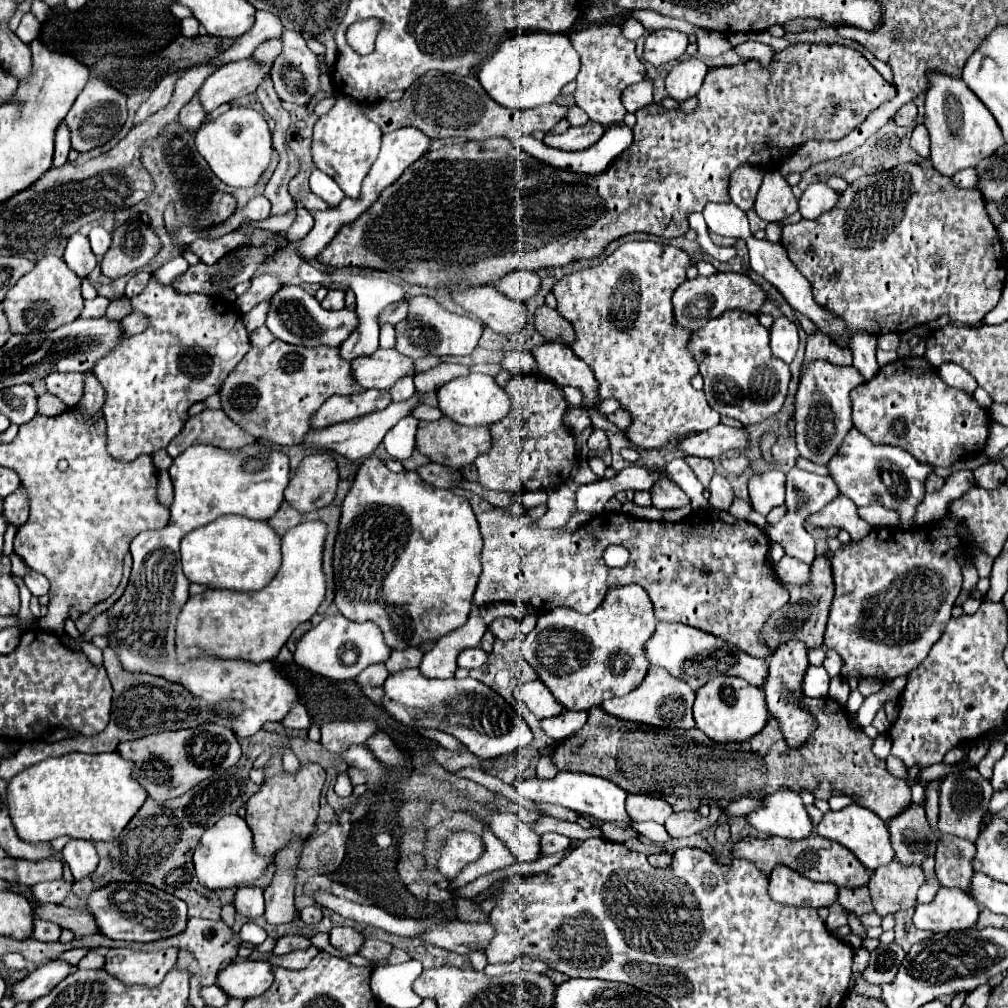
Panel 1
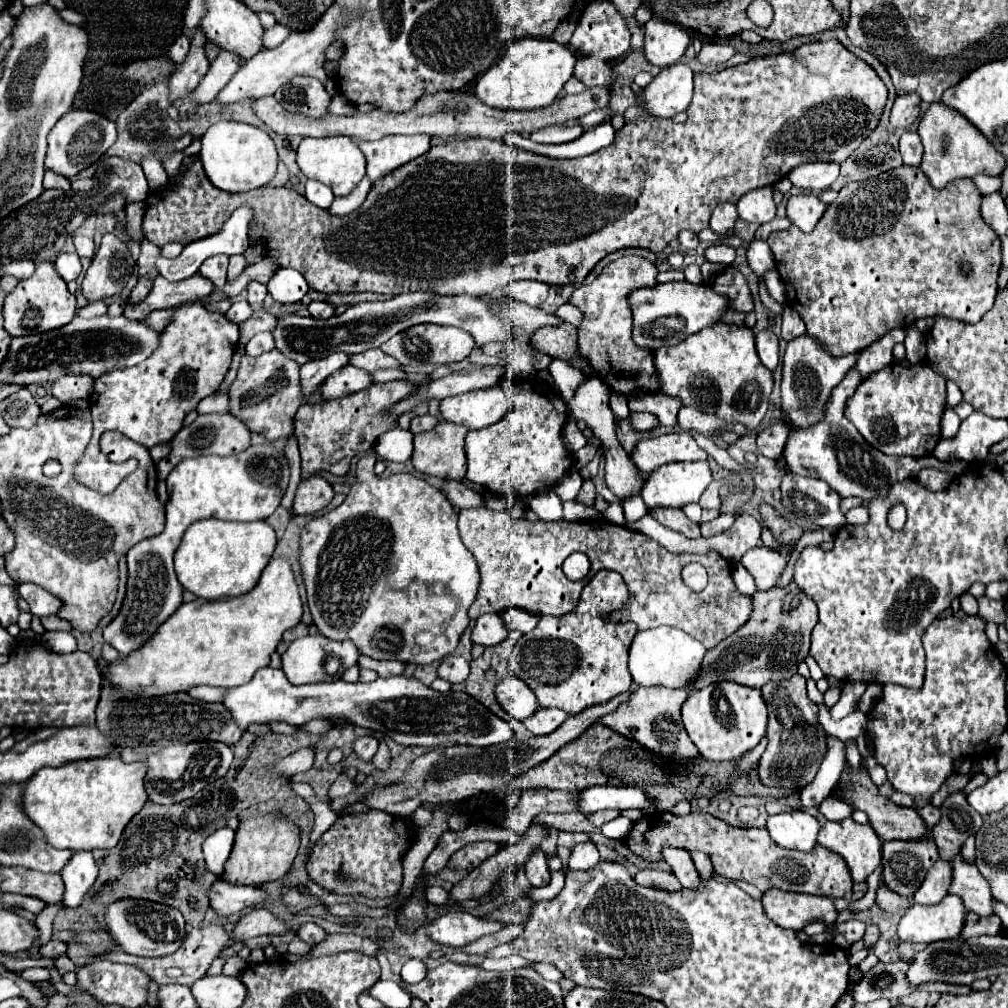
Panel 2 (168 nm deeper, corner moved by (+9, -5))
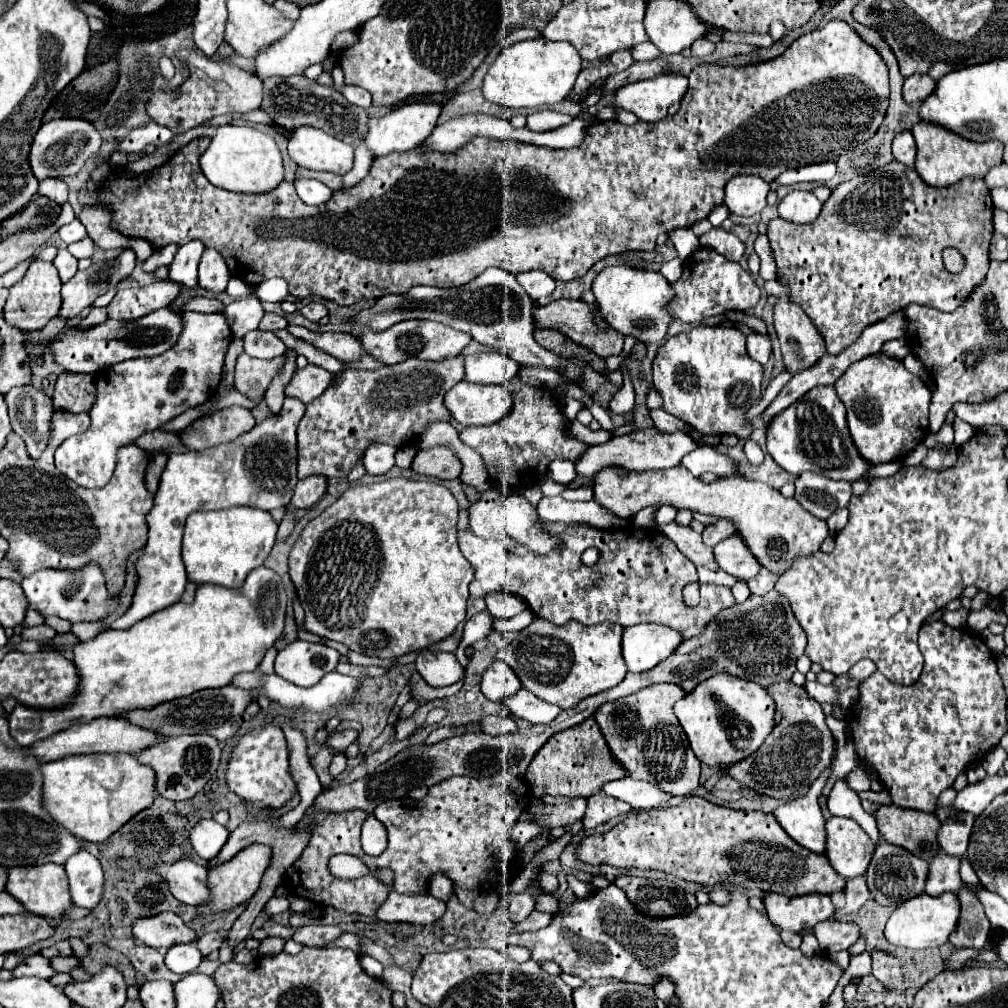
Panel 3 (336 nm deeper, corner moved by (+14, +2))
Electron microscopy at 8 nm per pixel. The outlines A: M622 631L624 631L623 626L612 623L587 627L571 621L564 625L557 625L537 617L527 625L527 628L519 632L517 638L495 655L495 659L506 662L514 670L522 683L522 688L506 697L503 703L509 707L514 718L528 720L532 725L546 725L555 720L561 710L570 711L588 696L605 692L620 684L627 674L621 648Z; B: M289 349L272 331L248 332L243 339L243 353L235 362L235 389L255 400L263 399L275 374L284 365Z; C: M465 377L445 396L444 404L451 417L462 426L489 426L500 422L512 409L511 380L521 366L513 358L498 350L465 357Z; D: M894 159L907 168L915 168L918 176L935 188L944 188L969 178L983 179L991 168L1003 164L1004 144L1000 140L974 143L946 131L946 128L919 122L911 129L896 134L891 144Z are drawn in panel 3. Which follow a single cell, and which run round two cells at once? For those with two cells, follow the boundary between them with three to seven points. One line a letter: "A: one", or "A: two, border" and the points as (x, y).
A: two, border (522, 687), (532, 691), (540, 698), (557, 705), (561, 709)
B: two, border (243, 353), (266, 359), (272, 359), (280, 355), (284, 356)
C: two, border (463, 381), (500, 384), (508, 388)
D: two, border (911, 129), (911, 135), (916, 145), (914, 166)

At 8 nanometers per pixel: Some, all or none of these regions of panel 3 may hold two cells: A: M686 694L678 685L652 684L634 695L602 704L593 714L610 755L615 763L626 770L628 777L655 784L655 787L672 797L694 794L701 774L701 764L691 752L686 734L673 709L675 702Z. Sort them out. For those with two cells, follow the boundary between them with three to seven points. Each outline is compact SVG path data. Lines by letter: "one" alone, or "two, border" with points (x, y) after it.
A: one

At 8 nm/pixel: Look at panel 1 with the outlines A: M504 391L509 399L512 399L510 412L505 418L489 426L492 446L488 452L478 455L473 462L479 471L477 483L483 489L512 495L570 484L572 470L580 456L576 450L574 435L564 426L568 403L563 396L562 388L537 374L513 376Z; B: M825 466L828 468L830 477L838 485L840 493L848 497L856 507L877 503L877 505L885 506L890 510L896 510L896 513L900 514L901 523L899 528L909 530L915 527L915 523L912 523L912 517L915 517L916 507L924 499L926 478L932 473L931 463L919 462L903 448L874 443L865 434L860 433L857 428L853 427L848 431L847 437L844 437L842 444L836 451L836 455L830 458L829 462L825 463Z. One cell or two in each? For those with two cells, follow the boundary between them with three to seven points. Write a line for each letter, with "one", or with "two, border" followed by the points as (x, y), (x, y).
A: one
B: one

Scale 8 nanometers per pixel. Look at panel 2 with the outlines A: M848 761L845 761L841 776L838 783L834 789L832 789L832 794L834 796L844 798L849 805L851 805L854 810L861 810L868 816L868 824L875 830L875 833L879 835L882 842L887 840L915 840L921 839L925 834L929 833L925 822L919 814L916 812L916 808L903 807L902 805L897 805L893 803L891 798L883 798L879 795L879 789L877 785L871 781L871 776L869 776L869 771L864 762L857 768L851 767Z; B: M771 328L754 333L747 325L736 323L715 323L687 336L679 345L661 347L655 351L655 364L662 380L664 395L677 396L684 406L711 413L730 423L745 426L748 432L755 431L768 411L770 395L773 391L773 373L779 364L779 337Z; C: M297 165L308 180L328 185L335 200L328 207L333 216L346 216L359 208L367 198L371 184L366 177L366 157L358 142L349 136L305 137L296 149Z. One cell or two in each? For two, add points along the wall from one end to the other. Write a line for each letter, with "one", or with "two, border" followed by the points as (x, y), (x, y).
A: one
B: two, border (756, 334), (754, 337), (755, 353), (771, 372)
C: two, border (365, 175), (347, 194), (336, 198)

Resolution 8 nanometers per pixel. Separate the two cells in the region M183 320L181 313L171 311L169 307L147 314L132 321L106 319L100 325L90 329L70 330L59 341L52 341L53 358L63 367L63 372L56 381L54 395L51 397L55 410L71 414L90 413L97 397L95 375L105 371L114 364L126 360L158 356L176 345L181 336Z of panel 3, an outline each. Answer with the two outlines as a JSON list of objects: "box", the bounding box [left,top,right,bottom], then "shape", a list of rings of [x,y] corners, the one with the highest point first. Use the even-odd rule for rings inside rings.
[{"box":[52,307,183,375],"shape":[[[169,307],[147,314],[132,321],[106,319],[100,325],[90,329],[70,330],[59,341],[52,341],[53,358],[64,371],[83,375],[97,375],[114,364],[126,360],[158,356],[176,345],[181,336],[183,320],[181,313],[171,311]]]},{"box":[51,371,97,414],"shape":[[[63,371],[56,381],[51,397],[55,410],[71,414],[90,413],[97,397],[95,375]]]}]

